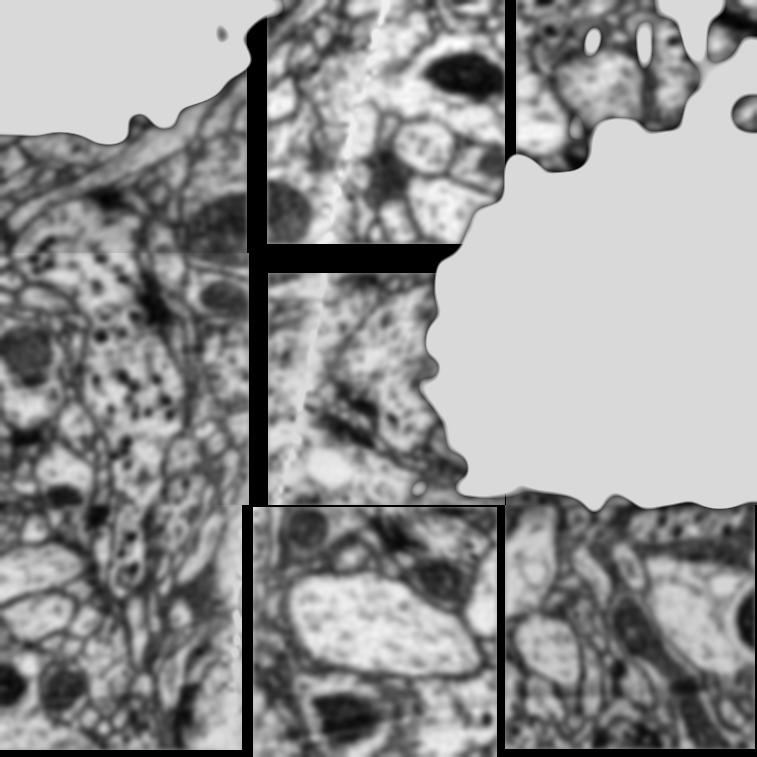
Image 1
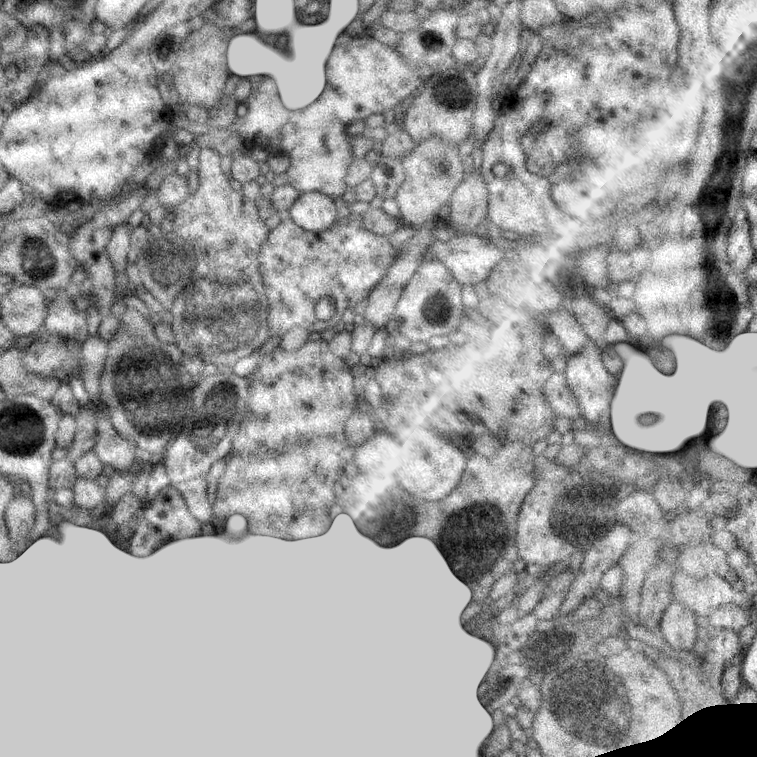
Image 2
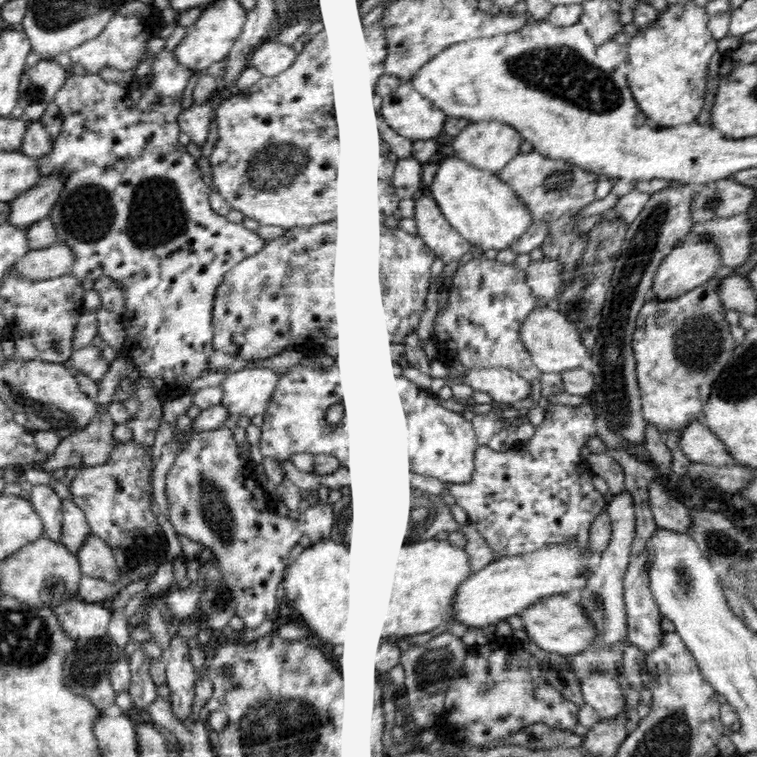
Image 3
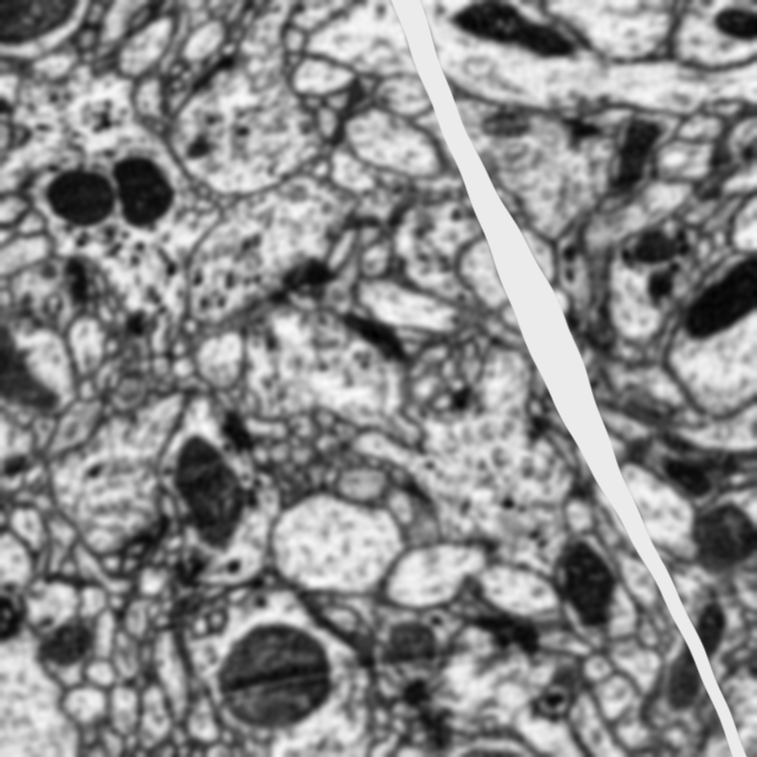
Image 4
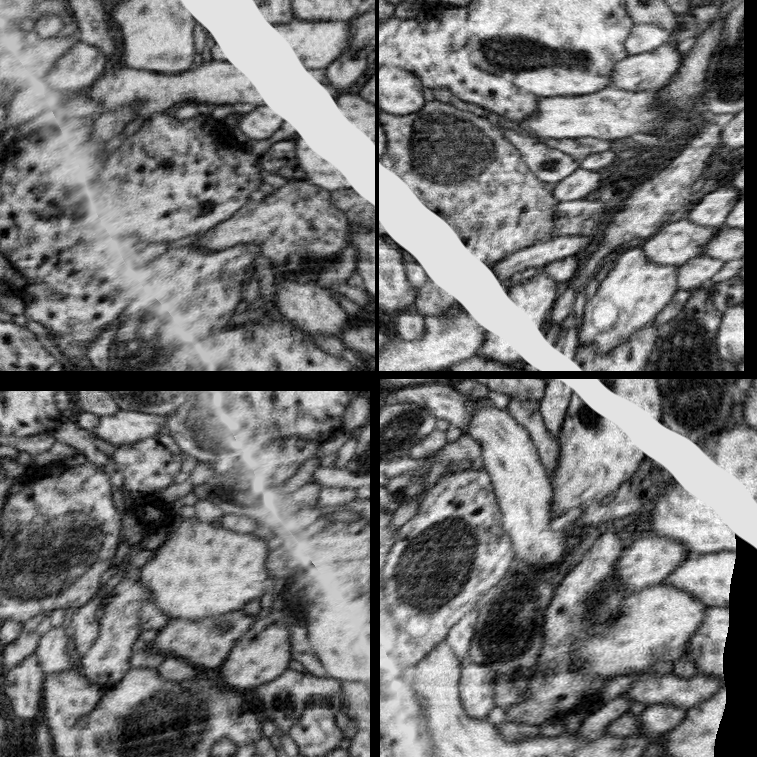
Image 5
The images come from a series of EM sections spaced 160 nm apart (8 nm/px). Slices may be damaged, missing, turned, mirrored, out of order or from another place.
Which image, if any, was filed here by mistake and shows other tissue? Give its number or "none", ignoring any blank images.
2

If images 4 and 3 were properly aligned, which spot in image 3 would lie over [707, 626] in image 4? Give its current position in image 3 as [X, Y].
[682, 706]

